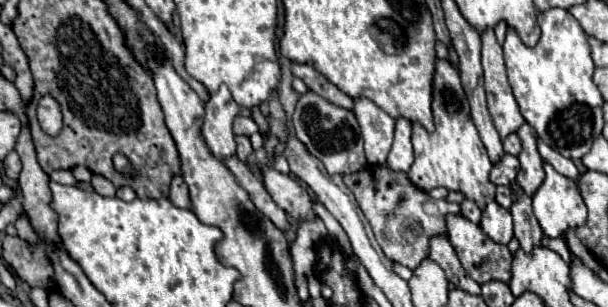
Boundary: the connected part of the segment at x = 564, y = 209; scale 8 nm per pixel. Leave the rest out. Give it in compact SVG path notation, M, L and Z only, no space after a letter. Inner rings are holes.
M545 164L545 180L533 196L533 212L547 238L565 236L569 228L579 228L587 220L587 208L577 182L557 174Z

